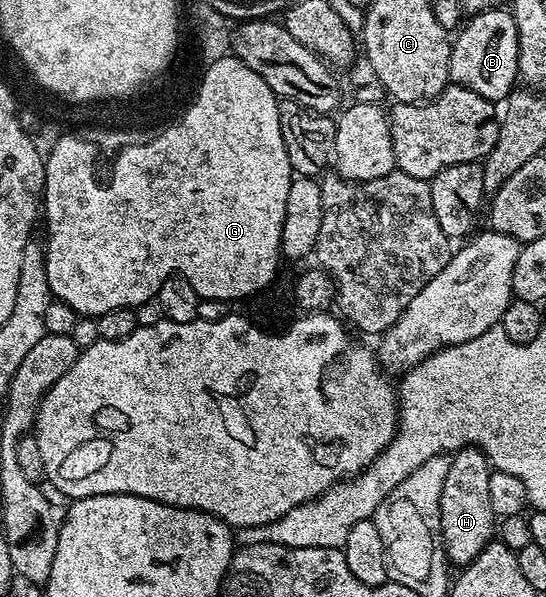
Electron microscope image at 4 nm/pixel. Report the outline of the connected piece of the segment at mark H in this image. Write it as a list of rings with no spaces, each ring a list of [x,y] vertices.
[[[461,449],[452,456],[449,472],[440,480],[439,539],[440,542],[441,539],[445,542],[446,552],[444,551],[444,554],[454,564],[468,565],[472,563],[479,552],[488,547],[494,538],[495,516],[489,500],[490,470],[491,464],[486,459],[484,451]]]

